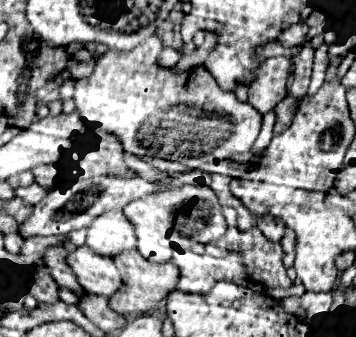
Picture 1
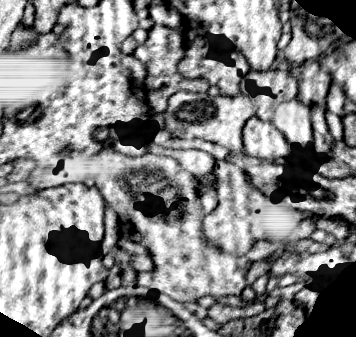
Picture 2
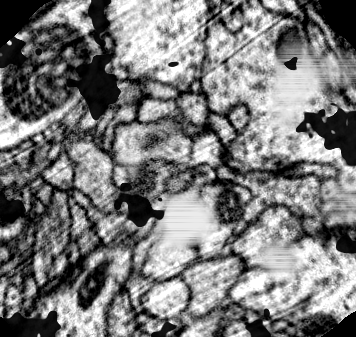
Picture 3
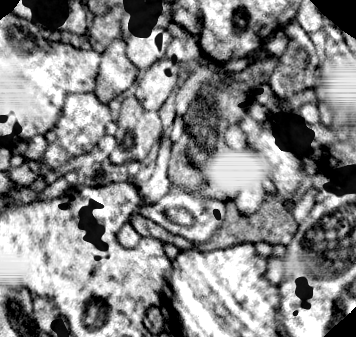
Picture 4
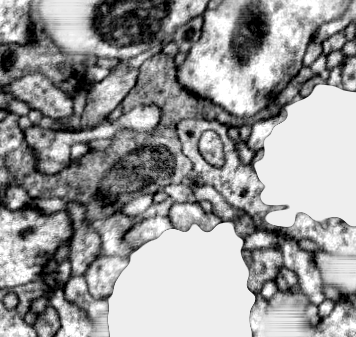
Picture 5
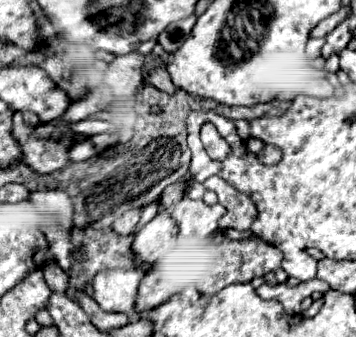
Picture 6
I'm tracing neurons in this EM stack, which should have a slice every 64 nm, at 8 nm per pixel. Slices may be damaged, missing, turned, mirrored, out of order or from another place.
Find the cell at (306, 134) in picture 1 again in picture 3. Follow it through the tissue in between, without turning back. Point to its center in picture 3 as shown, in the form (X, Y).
(269, 64)

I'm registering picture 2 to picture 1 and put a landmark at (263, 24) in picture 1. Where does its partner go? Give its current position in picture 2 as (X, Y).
(36, 226)

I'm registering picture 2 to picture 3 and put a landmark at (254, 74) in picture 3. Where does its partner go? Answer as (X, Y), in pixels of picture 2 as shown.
(59, 136)

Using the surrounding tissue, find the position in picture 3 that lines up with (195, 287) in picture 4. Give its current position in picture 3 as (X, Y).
(183, 48)

